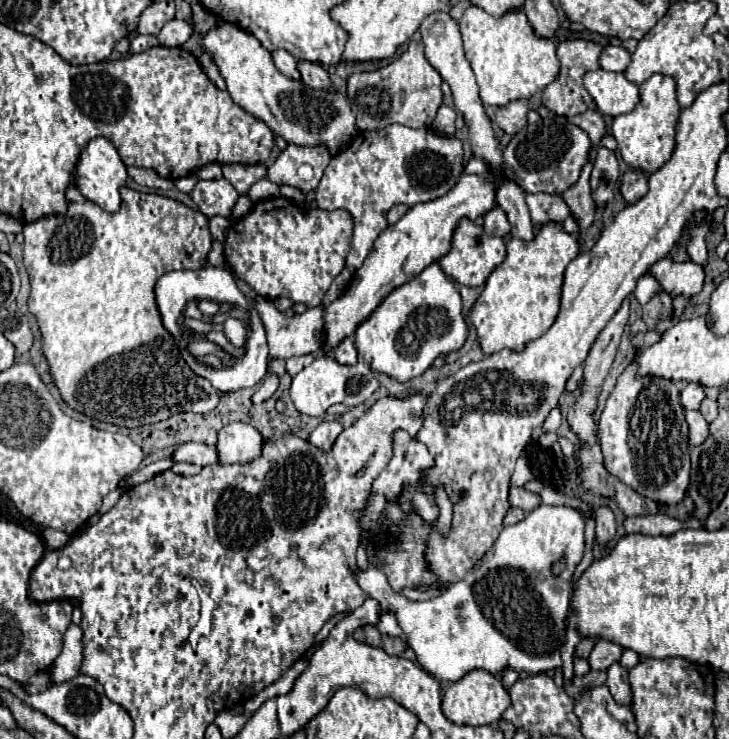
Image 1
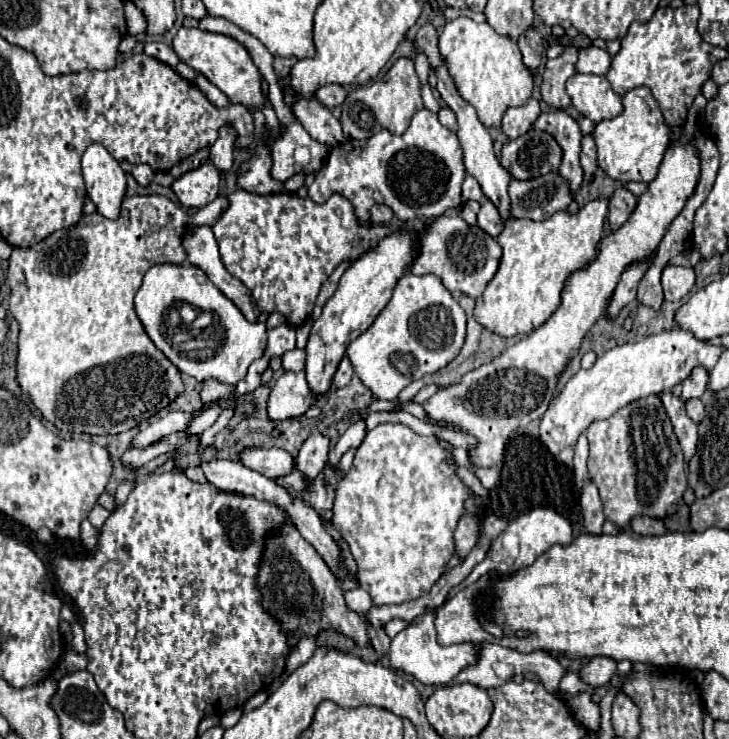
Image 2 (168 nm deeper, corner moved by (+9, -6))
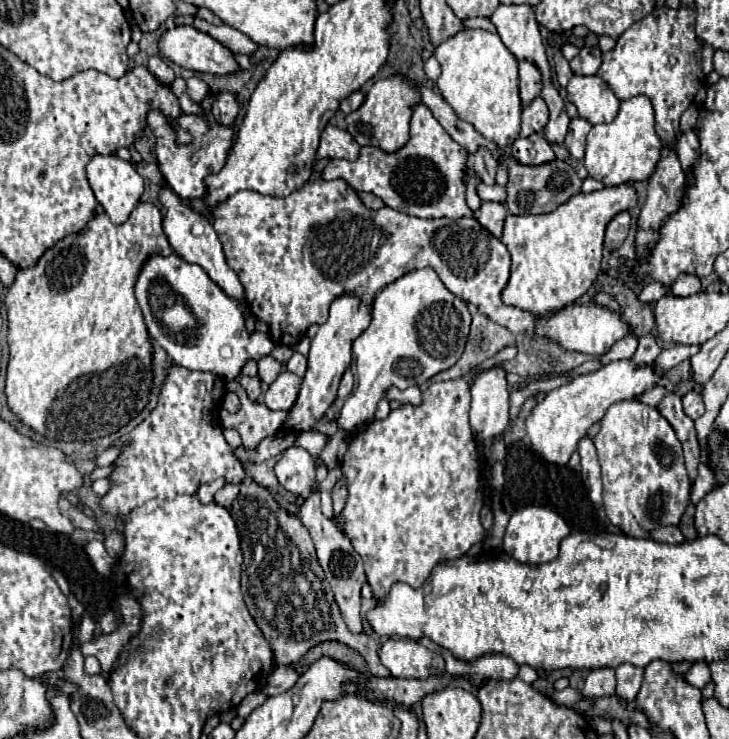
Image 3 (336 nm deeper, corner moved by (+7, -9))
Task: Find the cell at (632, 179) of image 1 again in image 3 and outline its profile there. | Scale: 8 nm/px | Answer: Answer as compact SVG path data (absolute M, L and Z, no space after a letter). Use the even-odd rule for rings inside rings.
M629 211L617 213L617 215L609 221L609 225L607 225L605 247L617 249L617 247L625 241L625 237L627 237L627 233L629 233L629 225L631 225L631 215L629 215Z

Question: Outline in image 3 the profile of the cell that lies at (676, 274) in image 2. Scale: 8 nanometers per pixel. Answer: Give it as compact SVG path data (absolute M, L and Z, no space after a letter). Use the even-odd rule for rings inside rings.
M681 275L671 285L671 295L675 295L675 297L689 297L699 291L701 291L701 283L695 275Z

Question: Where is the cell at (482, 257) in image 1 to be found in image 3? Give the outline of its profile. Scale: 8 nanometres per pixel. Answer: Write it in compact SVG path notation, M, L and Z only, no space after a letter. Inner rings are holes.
M317 179L315 183L307 183L287 197L269 197L255 191L237 191L225 201L219 201L211 209L211 215L213 215L211 223L223 245L227 265L239 275L245 287L245 301L249 305L249 311L259 321L269 325L269 337L277 345L295 345L305 335L309 325L325 323L329 305L335 297L343 293L355 293L361 295L365 301L369 301L385 285L393 283L395 279L403 277L409 271L423 267L435 269L443 285L453 295L461 297L467 303L477 305L483 315L487 315L489 319L497 321L499 325L507 327L513 333L547 335L571 351L591 355L607 353L615 341L629 335L629 325L623 323L617 313L599 305L565 307L559 311L559 315L553 315L543 321L539 321L535 315L527 311L503 305L501 291L509 279L511 257L507 247L497 237L493 237L485 227L481 227L477 219L473 217L463 217L457 221L447 217L419 219L399 213L391 207L373 211L361 203L359 195L343 179L335 181ZM263 221L269 221L265 229L265 261L263 261ZM263 275L273 287L263 287Z

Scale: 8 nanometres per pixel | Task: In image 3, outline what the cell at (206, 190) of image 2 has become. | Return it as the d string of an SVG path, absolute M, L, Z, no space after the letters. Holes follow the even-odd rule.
M207 95L205 101L201 103L201 107L205 109L205 115L209 121L205 121L203 117L197 115L181 115L181 119L177 121L179 127L187 129L193 135L193 143L185 145L185 147L177 147L175 145L175 133L173 127L165 121L165 117L157 111L149 113L149 127L157 139L157 159L159 159L159 171L165 179L165 183L177 193L177 197L181 199L199 199L207 193L207 185L205 185L205 177L219 173L223 169L223 163L227 161L229 149L231 149L231 137L233 137L233 129L231 127L221 127L215 123L215 119L211 117L209 109L211 109L211 101L213 95Z

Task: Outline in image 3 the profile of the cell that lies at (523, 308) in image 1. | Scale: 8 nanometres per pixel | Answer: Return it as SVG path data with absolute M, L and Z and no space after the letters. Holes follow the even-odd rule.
M619 185L619 187L605 187L593 193L577 193L565 205L559 205L555 211L545 215L507 215L505 229L501 241L507 245L511 253L511 275L501 293L505 305L529 311L533 315L547 315L553 311L563 309L565 305L579 299L591 283L597 279L601 271L601 255L603 255L603 235L607 223L625 209L631 209L637 203L637 193L633 185Z

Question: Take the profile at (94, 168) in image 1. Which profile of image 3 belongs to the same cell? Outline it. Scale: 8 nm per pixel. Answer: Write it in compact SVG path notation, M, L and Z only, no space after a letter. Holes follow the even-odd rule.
M95 155L87 163L87 179L89 179L89 185L91 185L97 201L103 205L103 209L111 217L111 221L115 225L125 223L143 193L143 179L133 169L133 165L129 161L119 159L117 155Z

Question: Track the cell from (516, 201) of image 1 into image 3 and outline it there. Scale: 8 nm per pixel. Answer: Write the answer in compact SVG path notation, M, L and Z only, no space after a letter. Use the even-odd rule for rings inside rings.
M485 147L477 149L477 153L473 153L469 167L473 169L473 173L477 173L477 177L487 183L487 185L495 185L495 173L497 173L497 161L493 157L493 153Z

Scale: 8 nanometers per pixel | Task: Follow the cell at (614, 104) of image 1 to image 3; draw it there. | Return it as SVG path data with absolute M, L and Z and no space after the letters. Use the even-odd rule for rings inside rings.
M573 75L567 85L567 99L591 125L611 123L619 113L619 99L599 75Z

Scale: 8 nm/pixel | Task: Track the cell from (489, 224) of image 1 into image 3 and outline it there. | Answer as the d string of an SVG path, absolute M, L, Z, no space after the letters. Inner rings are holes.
M483 203L483 205L475 211L475 219L477 219L487 231L491 231L495 237L501 237L503 223L505 223L505 215L507 215L507 209L505 209L501 203Z

